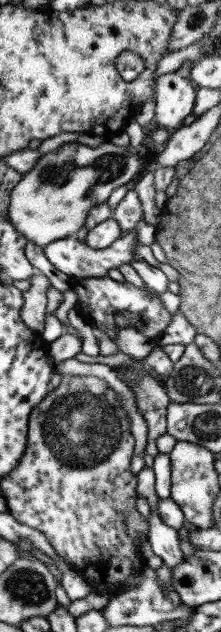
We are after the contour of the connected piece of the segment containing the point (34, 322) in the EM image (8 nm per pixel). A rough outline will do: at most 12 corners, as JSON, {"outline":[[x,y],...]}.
{"outline":[[28,278],[22,292],[21,320],[36,333],[43,330],[48,278]]}

